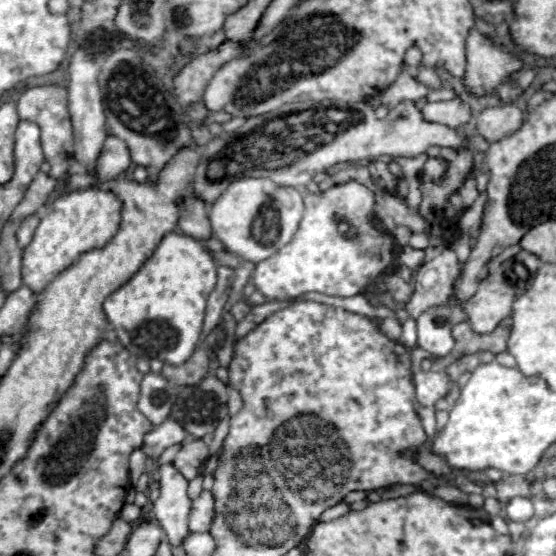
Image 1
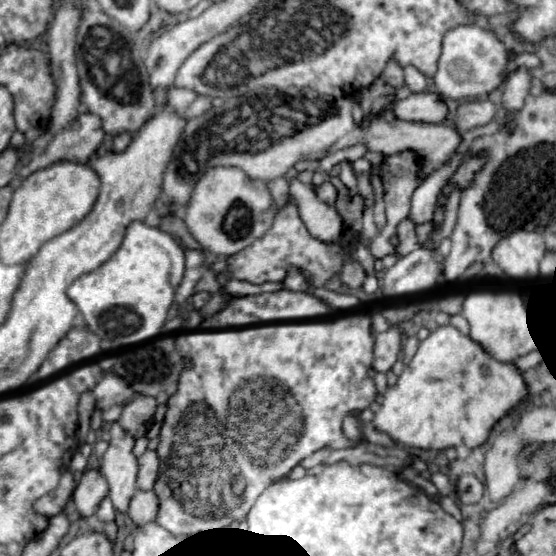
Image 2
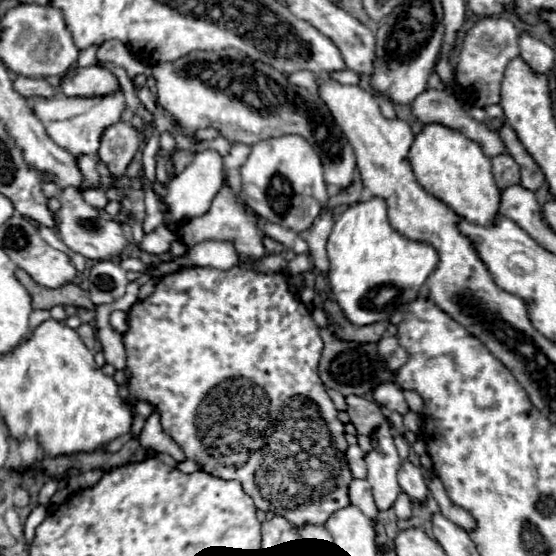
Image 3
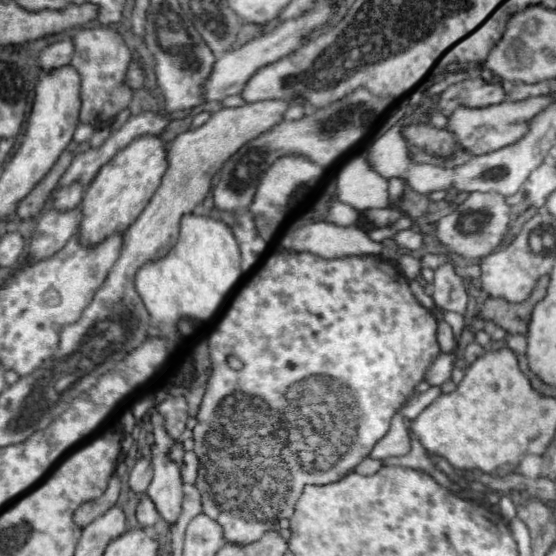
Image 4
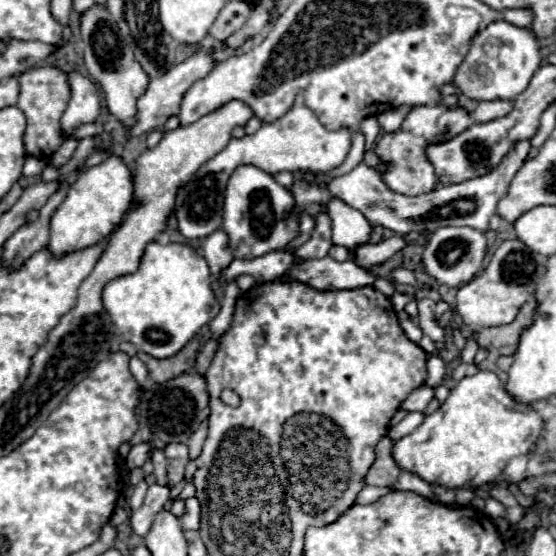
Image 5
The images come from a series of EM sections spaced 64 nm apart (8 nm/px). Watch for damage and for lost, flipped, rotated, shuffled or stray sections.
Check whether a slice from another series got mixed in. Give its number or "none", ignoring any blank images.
none

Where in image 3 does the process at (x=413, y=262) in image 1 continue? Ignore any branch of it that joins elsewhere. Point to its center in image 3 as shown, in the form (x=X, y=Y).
(x=118, y=143)

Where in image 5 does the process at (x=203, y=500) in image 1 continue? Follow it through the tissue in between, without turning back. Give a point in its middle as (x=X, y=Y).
(x=191, y=521)

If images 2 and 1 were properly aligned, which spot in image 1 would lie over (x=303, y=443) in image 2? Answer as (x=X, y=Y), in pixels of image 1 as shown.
(x=352, y=477)

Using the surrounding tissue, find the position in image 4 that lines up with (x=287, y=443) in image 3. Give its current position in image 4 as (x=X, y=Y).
(x=259, y=447)

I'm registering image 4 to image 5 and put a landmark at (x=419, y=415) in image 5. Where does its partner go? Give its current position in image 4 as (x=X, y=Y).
(x=432, y=391)

